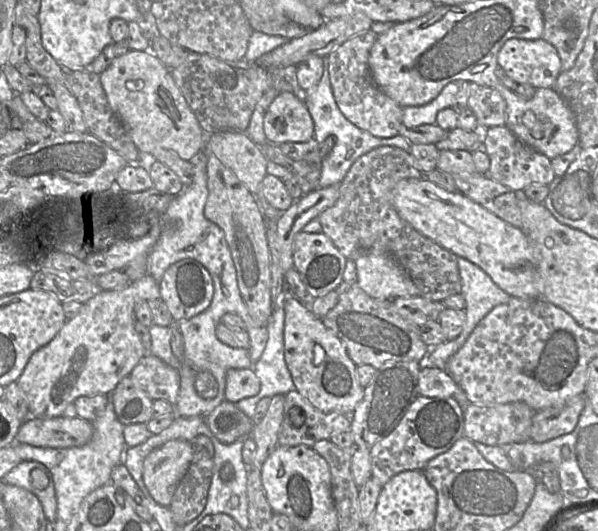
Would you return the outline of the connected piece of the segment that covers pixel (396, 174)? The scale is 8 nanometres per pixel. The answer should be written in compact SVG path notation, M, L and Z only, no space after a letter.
M395 146L376 147L356 159L346 176L338 184L340 192L338 200L316 219L322 226L321 232L332 240L348 260L355 260L368 253L387 253L408 273L418 290L418 296L431 301L443 301L461 293L462 283L458 269L458 256L425 237L402 220L393 204L396 185L403 179L419 178L421 174L414 157L409 152Z

